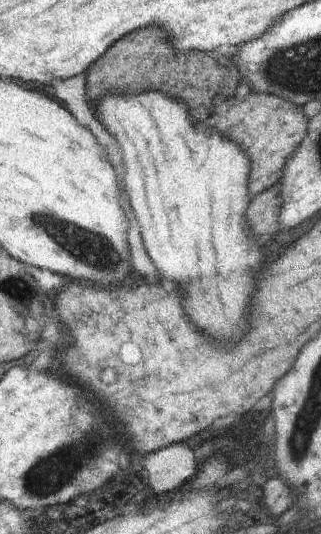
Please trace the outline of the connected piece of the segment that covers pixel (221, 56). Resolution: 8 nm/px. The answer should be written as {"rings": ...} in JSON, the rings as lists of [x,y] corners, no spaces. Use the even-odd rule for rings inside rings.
{"rings":[[[137,29],[112,45],[101,59],[86,72],[87,99],[97,105],[101,97],[115,93],[137,94],[145,91],[159,91],[165,97],[183,101],[193,117],[197,129],[205,127],[203,121],[212,115],[213,98],[217,95],[232,97],[239,82],[239,73],[224,50],[201,52],[185,51],[175,53],[163,39],[161,29]]]}

